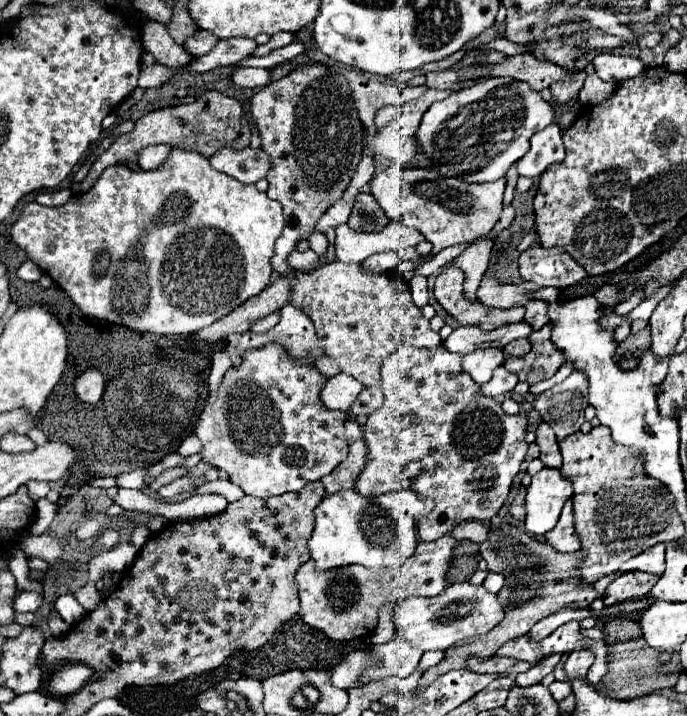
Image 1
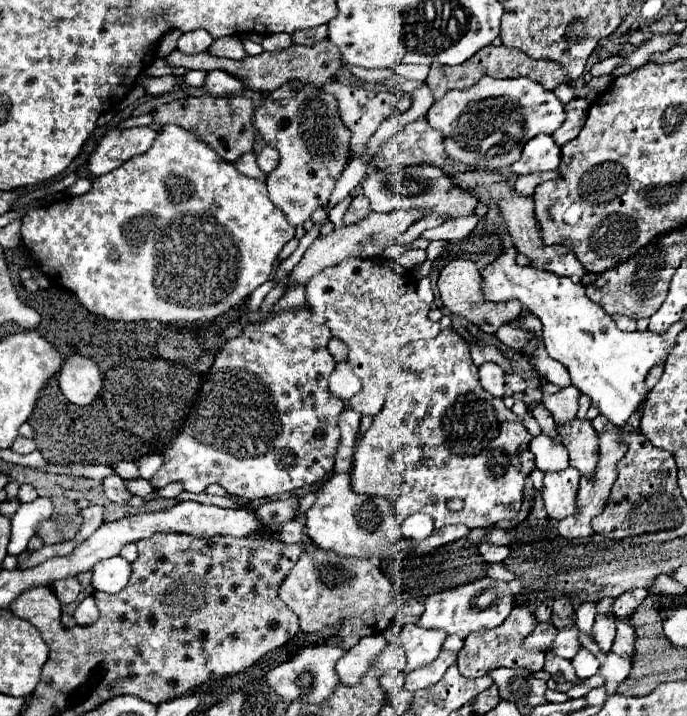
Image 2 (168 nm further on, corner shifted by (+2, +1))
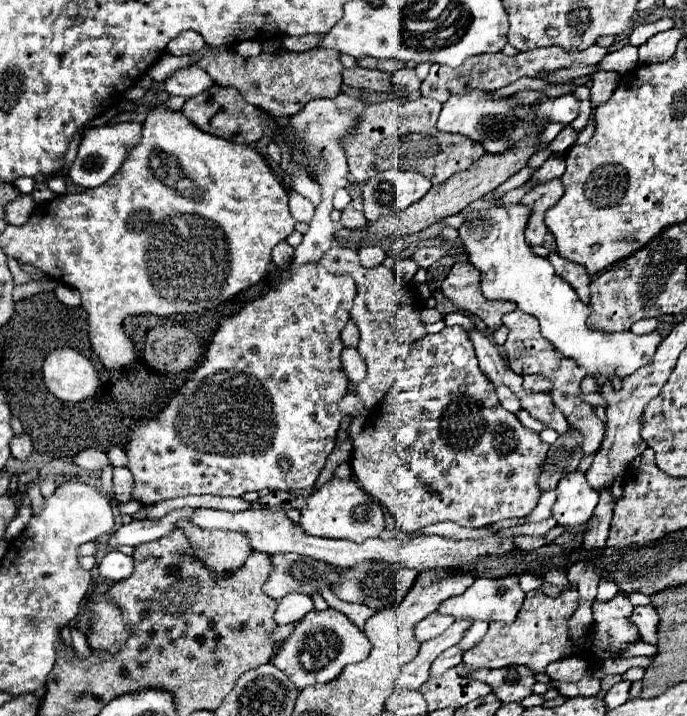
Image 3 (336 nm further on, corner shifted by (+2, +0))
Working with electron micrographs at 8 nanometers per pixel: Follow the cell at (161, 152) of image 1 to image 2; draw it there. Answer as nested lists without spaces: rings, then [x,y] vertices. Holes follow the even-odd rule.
[[[148,126],[106,132],[106,136],[98,142],[88,158],[90,174],[102,176],[124,164],[128,158],[144,154],[154,144],[154,136],[156,132]]]

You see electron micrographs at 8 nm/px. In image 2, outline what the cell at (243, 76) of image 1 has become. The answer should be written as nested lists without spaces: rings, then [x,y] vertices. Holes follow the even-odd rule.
[[[212,70],[208,72],[208,78],[206,78],[206,84],[208,92],[216,94],[216,96],[232,96],[232,94],[238,94],[242,92],[246,86],[240,82],[240,78],[234,78],[232,74],[224,72],[224,70]]]

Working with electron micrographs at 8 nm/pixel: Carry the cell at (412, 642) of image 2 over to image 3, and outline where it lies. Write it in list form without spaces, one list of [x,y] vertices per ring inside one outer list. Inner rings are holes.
[[[432,613],[428,615],[426,619],[422,619],[418,625],[416,625],[416,639],[420,643],[432,639],[432,637],[438,637],[442,635],[448,627],[452,625],[452,615],[440,615],[440,613]]]

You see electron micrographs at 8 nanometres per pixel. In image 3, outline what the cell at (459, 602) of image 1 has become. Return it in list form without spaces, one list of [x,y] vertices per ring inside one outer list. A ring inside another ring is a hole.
[[[516,575],[502,577],[502,579],[476,579],[474,585],[470,585],[462,595],[446,599],[438,611],[458,617],[468,617],[470,621],[504,621],[514,623],[516,613],[520,611],[524,603],[526,593],[520,589],[520,581]]]

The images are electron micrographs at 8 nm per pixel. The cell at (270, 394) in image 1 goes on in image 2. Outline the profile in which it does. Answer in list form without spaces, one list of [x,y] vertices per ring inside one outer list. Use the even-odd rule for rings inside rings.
[[[306,306],[278,312],[258,324],[248,324],[244,332],[230,340],[216,356],[182,432],[172,446],[162,452],[166,464],[152,476],[152,486],[164,488],[168,482],[180,480],[184,490],[198,494],[208,484],[218,482],[230,494],[260,500],[322,482],[334,468],[340,444],[338,418],[344,410],[344,402],[330,396],[326,386],[336,366],[326,348],[328,340],[330,334],[324,318]]]

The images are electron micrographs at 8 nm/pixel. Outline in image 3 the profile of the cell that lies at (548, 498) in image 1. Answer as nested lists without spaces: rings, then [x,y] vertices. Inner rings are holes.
[[[568,473],[558,483],[556,493],[558,499],[552,507],[552,517],[558,525],[570,529],[588,523],[598,505],[598,491],[588,485],[584,473]]]

